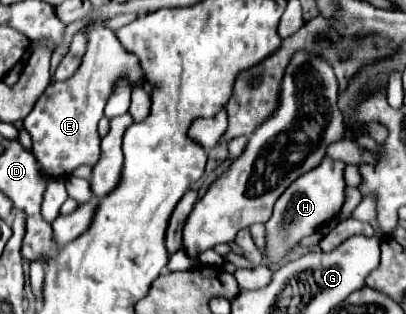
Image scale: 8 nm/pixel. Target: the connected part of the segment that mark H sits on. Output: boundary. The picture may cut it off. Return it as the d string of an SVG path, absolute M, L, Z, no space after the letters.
M329 156L311 172L299 176L275 202L271 218L265 222L265 248L263 256L269 266L279 264L291 250L299 246L299 242L311 236L323 222L335 218L343 206L343 168L345 164L339 160L331 160Z

